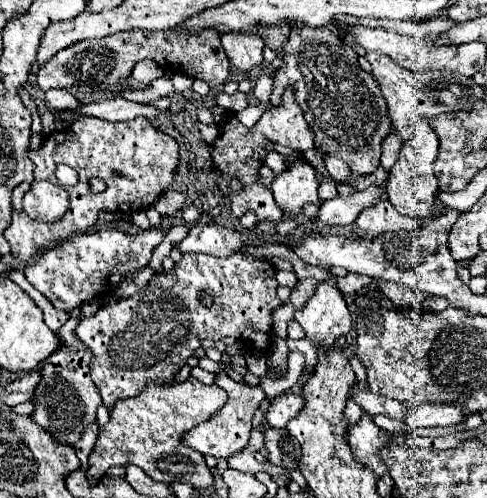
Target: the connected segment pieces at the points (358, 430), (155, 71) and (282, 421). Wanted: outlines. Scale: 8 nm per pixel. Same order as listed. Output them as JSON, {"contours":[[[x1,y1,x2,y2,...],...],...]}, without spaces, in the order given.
{"contours":[[[365,413,361,417,361,421,349,425,345,441,351,447,355,461,367,465,377,475,387,473,385,463,377,457,377,449,385,447,385,443,387,443,387,431,381,431,373,423,373,417,369,413]],[[139,61,133,69,133,79,141,81,143,85,149,85,153,79,161,77,165,71,155,61]],[[281,393,277,395,267,411,267,423,271,427,283,429,287,425,289,419,293,419,295,415,299,415,299,411,303,409,303,397,295,395,295,393]]]}

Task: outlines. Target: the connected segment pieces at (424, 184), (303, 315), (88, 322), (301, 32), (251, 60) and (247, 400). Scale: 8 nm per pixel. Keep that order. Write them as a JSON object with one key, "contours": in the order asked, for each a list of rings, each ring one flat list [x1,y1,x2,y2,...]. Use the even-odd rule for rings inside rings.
{"contours":[[[421,119,417,135,401,145,399,159,391,167,389,179,385,185,389,201,397,207,397,211,403,211,403,213,407,213,419,221,435,215,435,201,437,201,435,195,437,195,439,187,437,187,437,177,433,173,433,163,437,159,437,149,439,149,439,139,437,139,435,131,431,129,427,119]],[[321,281,317,283,317,291,315,295,309,299,309,303,305,305,305,309,295,313,295,319,299,321,299,325,307,331,307,337,301,341,293,341,287,339,289,351,301,351,305,355,305,367,313,369,313,365,317,363,317,347,329,347,333,345,341,335,347,335,351,329,351,311,347,311,347,301,345,301,345,293,333,283,333,281]],[[183,253,183,259,175,263,171,271,157,273,145,287,133,293,127,299,121,299,113,305,101,307,95,315,85,317,77,325,77,335,91,347,93,361,91,361,91,377,97,389,101,391,103,405,113,407,119,399,137,397,145,381,155,383,171,383,175,373,187,363,187,359,199,349,203,339,225,339,233,337,235,341,243,343,247,349,255,349,259,353,271,347,271,311,279,307,281,301,277,297,277,281,275,269,269,261,257,259,245,253,231,255,227,259,217,259,203,253],[201,293,211,295,213,305,201,305]],[[289,23,289,25,291,25,291,33,285,45,285,63,279,71,275,71,275,87,273,87,271,103,273,106,281,105,283,91,295,89,295,101,303,109,305,121,315,131,315,143,327,145,329,155,341,157,353,171,353,177,373,173,381,159,381,143,391,131,387,103,385,103,385,97,381,95,379,85,375,83,373,75,365,73,359,67,357,53,335,31,327,27,309,27,309,25,297,25,297,23]],[[221,33,221,45,227,53,231,65,241,71,249,71,251,67,263,61,263,39,251,33]],[[217,371,215,375,215,385,221,387,225,393,227,393,227,403,211,415,209,421,205,423,199,423,197,427,189,429,185,435,183,435,183,443,195,451,199,451,201,455,213,455,217,459,229,459,229,455,233,453,239,453,247,447,249,443,249,429,251,429,251,419,253,419,253,413,259,409,261,401,265,399,265,393,261,387,249,387,245,385,243,381,233,381,227,377,225,371]]]}

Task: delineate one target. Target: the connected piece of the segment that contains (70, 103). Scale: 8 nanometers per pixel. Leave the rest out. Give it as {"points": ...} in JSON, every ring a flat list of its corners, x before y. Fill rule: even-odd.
{"points":[[49,89,49,91,45,91,45,101,51,109,57,109,57,111,71,109,77,103,77,99,67,89]]}

